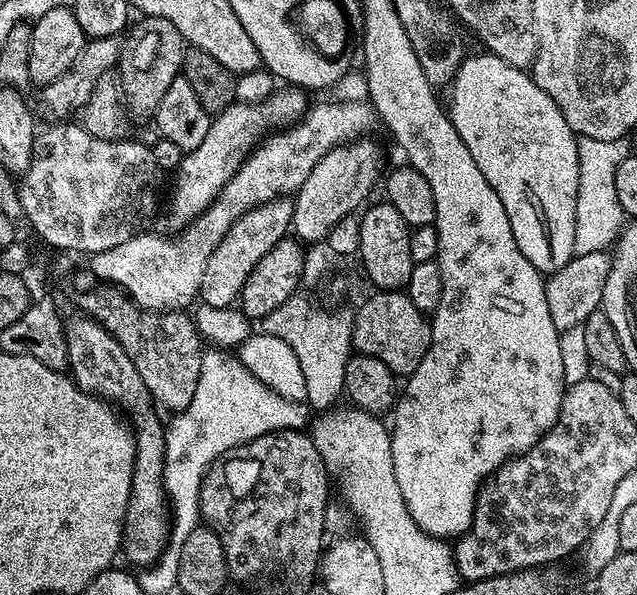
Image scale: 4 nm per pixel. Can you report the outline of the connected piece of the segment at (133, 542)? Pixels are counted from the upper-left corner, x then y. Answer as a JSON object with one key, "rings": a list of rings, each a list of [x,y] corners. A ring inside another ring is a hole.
{"rings":[[[87,314],[67,317],[63,323],[68,355],[67,371],[76,385],[83,392],[91,392],[109,404],[119,406],[130,417],[130,427],[136,438],[136,457],[132,463],[130,500],[124,515],[122,552],[128,555],[132,564],[154,565],[169,543],[170,509],[168,495],[164,493],[165,425],[162,420],[160,424],[156,417],[154,398],[138,374],[138,366],[130,362],[130,354],[122,350],[118,338],[110,335]]]}

